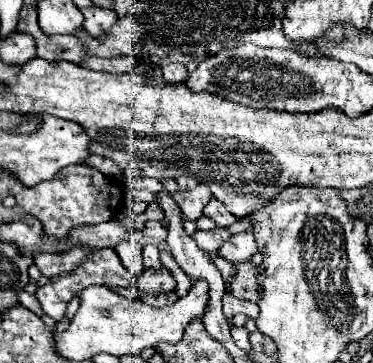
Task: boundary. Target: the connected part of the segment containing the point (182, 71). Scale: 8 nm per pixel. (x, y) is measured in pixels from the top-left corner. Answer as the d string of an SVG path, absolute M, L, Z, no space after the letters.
M167 64L161 70L163 70L163 78L167 82L187 82L187 78L189 78L187 68L181 64Z

